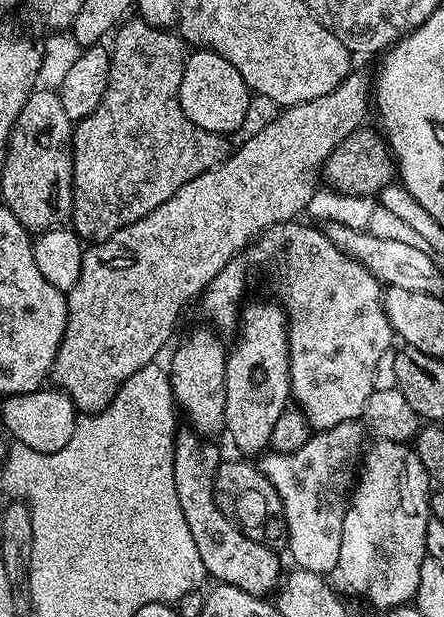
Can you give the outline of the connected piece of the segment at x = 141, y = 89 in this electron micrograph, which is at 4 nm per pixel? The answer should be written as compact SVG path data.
M140 17L122 22L116 28L116 35L117 40L111 43L109 85L104 97L107 109L113 111L109 117L109 131L101 135L93 147L79 147L79 163L73 163L71 223L79 229L80 238L85 241L89 241L93 235L93 223L106 229L133 223L162 205L193 178L221 165L231 154L230 140L226 136L216 135L213 131L195 125L179 105L179 85L185 72L185 59L183 51L182 55L180 51L183 46L181 36L172 30L146 23Z

